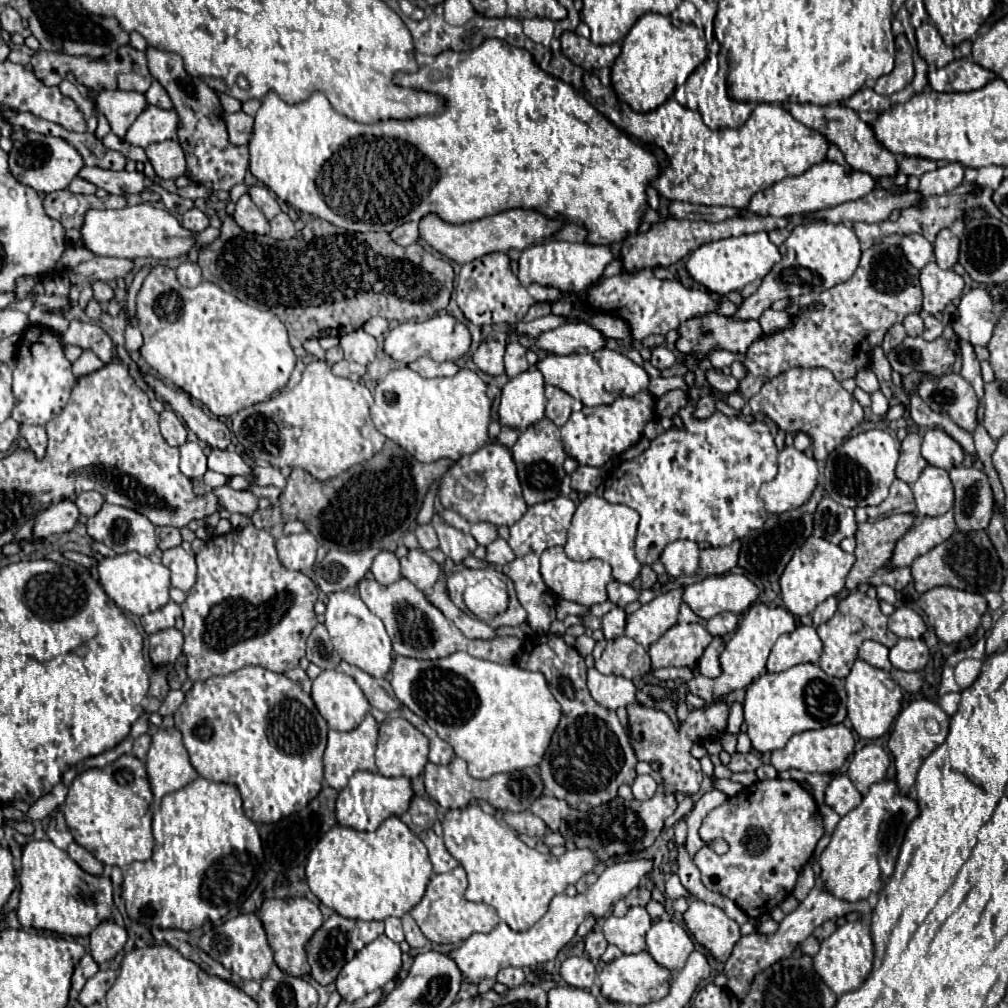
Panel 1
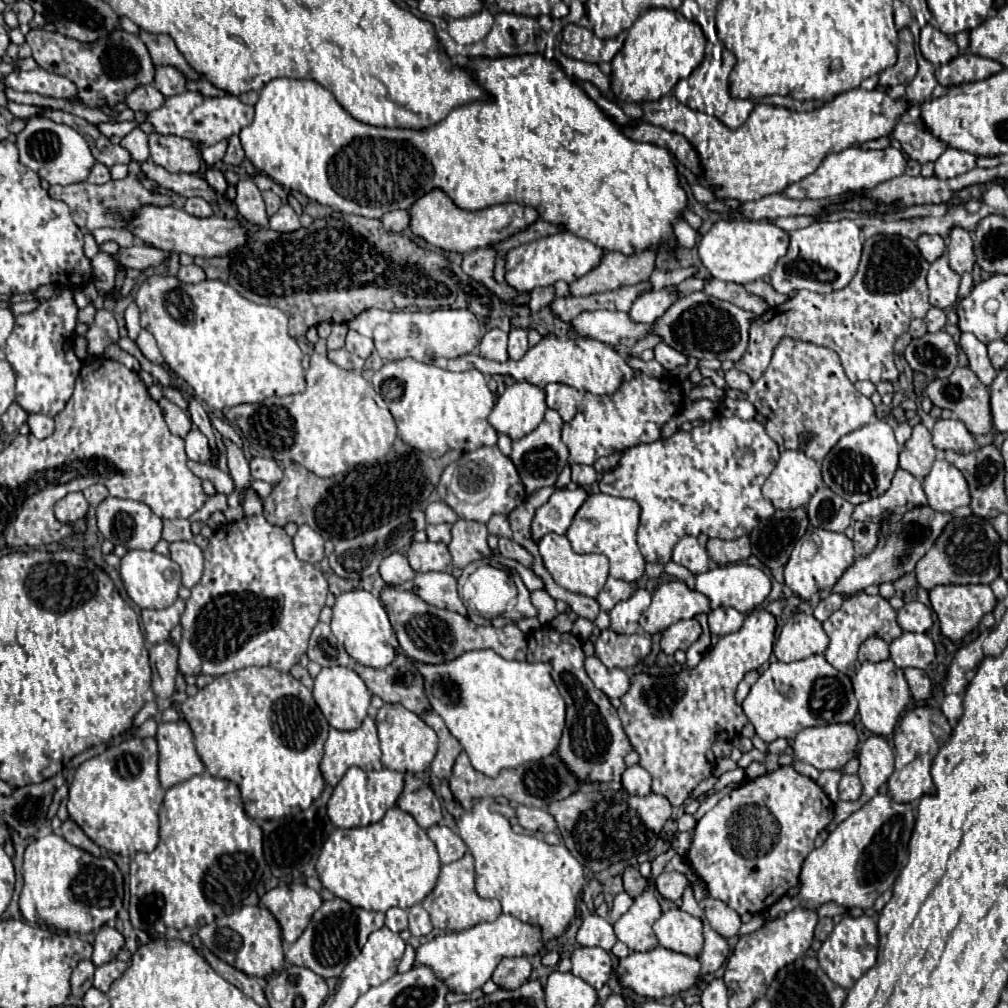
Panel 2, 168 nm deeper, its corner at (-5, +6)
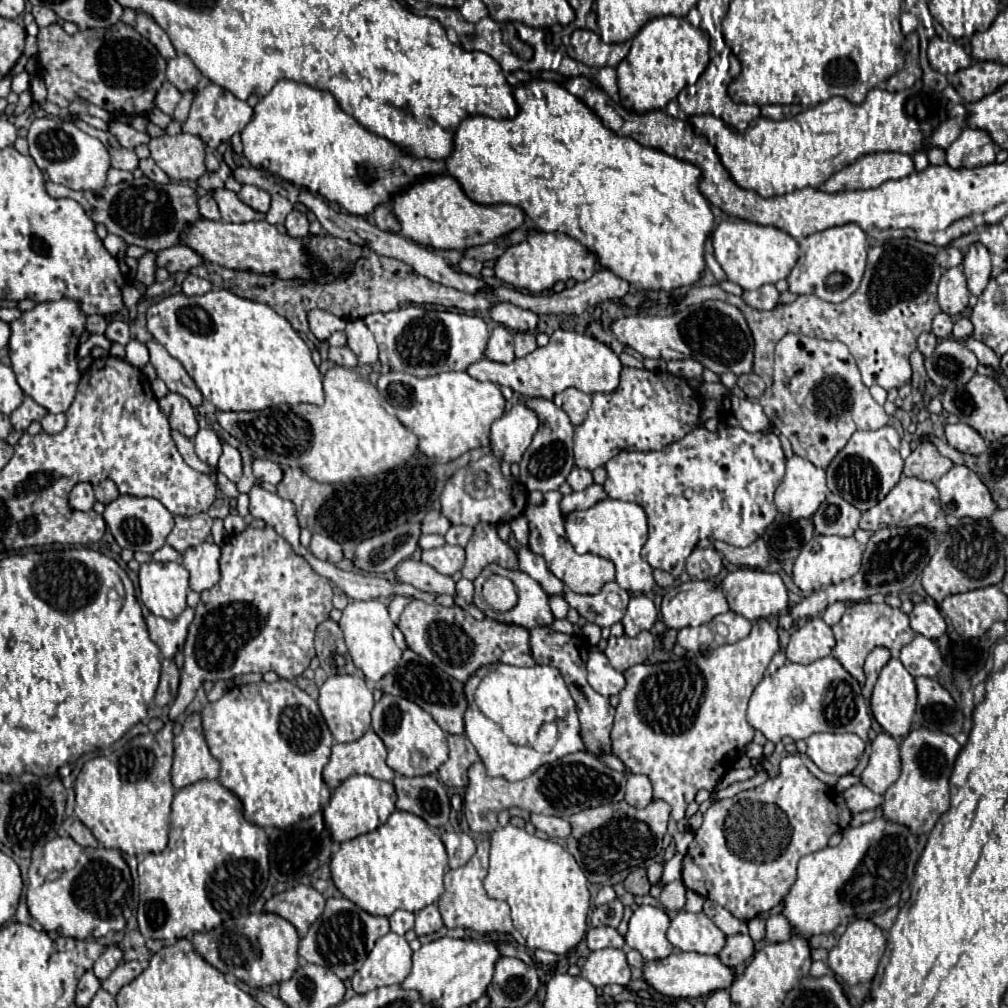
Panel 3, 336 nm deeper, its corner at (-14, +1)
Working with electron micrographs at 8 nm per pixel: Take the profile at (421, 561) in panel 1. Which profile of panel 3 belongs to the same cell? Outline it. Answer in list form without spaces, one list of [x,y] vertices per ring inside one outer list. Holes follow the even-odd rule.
[[[443,545],[437,549],[423,551],[421,561],[431,565],[443,575],[453,575],[455,571],[461,571],[463,561],[465,561],[465,551],[463,547],[457,547],[457,545]]]

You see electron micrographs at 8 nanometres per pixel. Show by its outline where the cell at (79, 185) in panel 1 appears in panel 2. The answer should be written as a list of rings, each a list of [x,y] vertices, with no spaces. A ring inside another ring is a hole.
[[[96,162],[92,172],[90,172],[90,176],[88,176],[88,182],[92,182],[92,184],[106,184],[108,180],[110,180],[110,168]]]

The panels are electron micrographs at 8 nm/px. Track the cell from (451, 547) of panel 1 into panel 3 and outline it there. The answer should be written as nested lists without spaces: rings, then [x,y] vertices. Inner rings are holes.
[[[477,525],[471,541],[465,547],[465,553],[467,559],[461,569],[465,579],[475,579],[489,563],[499,563],[501,567],[517,569],[515,549],[511,549],[497,537],[497,529],[493,525]]]

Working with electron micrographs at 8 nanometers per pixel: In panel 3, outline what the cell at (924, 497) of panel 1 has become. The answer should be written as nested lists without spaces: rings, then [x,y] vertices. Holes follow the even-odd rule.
[[[953,465],[939,481],[937,489],[941,493],[941,505],[947,515],[983,519],[995,511],[989,489],[979,481],[979,477],[965,465]]]

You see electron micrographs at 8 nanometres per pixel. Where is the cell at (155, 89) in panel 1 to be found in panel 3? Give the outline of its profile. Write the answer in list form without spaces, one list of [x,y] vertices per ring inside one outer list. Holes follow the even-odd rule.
[[[177,55],[175,59],[167,61],[167,79],[181,91],[189,91],[193,87],[197,87],[201,73],[197,71],[197,67],[193,65],[193,61],[187,55]]]

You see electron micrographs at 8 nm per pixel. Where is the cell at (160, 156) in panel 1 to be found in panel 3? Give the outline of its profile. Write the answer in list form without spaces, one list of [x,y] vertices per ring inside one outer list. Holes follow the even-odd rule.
[[[161,135],[149,141],[153,161],[175,181],[197,181],[207,173],[203,141],[195,135]]]

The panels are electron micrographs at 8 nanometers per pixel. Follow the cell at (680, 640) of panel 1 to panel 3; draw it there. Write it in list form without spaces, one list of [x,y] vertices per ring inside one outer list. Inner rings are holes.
[[[685,627],[677,635],[677,643],[687,651],[701,651],[701,629]]]

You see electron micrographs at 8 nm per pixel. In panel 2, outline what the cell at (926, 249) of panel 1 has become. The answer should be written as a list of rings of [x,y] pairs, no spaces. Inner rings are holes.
[[[922,234],[918,240],[916,240],[922,256],[928,260],[928,262],[934,262],[938,260],[944,252],[946,252],[946,244],[940,236],[928,236],[928,234]]]

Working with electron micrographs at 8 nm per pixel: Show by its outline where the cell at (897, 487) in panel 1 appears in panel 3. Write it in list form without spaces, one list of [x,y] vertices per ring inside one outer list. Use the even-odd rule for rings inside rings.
[[[901,477],[889,495],[873,509],[865,511],[859,522],[859,528],[871,532],[877,531],[882,525],[927,525],[929,529],[935,529],[935,533],[941,533],[945,529],[945,513],[941,509],[937,487],[917,477]]]

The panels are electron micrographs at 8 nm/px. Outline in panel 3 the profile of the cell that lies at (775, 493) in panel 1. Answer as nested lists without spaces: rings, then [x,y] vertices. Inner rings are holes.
[[[793,455],[787,461],[787,473],[775,491],[775,507],[793,519],[811,517],[827,495],[825,471],[811,461]]]

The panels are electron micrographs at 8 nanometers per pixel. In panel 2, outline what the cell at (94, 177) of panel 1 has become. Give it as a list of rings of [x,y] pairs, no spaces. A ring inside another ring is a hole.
[[[146,160],[144,164],[140,164],[138,178],[142,178],[142,176],[156,180],[160,186],[164,186],[176,194],[182,194],[186,198],[200,196],[206,202],[216,202],[216,190],[204,178],[200,178],[196,174],[170,174],[162,166],[156,166],[154,162]]]

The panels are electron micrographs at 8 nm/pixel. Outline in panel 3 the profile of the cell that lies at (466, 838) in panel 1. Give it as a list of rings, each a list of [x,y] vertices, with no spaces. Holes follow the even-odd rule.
[[[505,825],[491,833],[489,875],[485,877],[487,895],[511,907],[515,929],[525,937],[529,949],[543,949],[565,955],[587,931],[591,895],[587,877],[575,857],[555,841],[543,841],[525,829]]]

